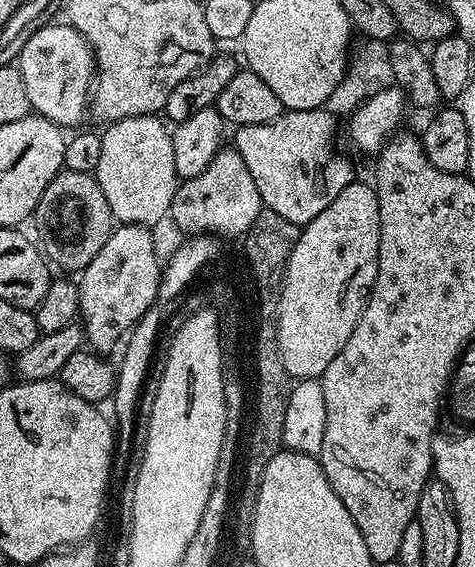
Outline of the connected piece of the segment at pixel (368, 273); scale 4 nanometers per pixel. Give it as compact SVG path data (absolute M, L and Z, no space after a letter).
M356 179L316 219L301 226L296 247L286 264L286 274L282 280L282 291L278 295L276 327L282 332L281 358L288 367L292 379L318 379L322 372L340 355L348 335L356 327L362 308L370 298L376 283L378 256L380 255L380 203L373 184Z

